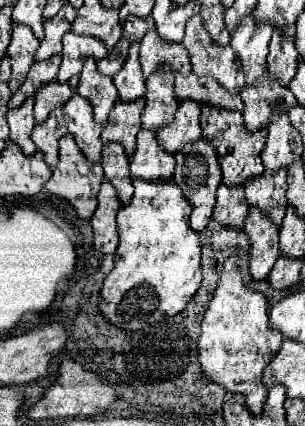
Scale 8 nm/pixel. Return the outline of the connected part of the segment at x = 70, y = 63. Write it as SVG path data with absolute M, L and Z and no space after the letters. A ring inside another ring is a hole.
M68 31L64 35L62 43L64 43L64 51L62 51L62 65L56 75L58 83L66 83L70 77L78 75L82 71L86 57L94 57L98 61L108 55L108 51L106 51L106 47L102 47L100 39L74 35L72 31Z

